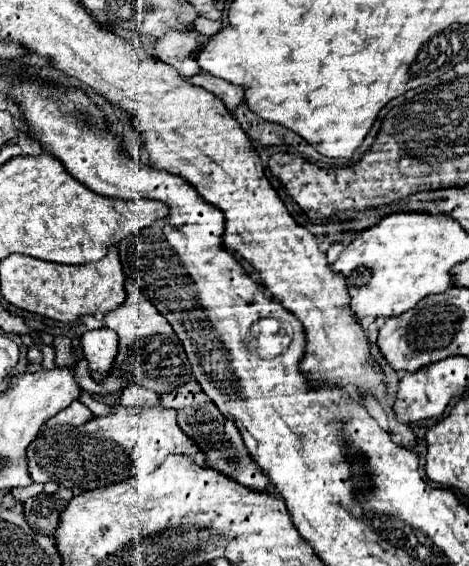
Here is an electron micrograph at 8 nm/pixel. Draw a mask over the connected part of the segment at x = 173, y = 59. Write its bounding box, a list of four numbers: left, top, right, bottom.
[155,32,203,78]

